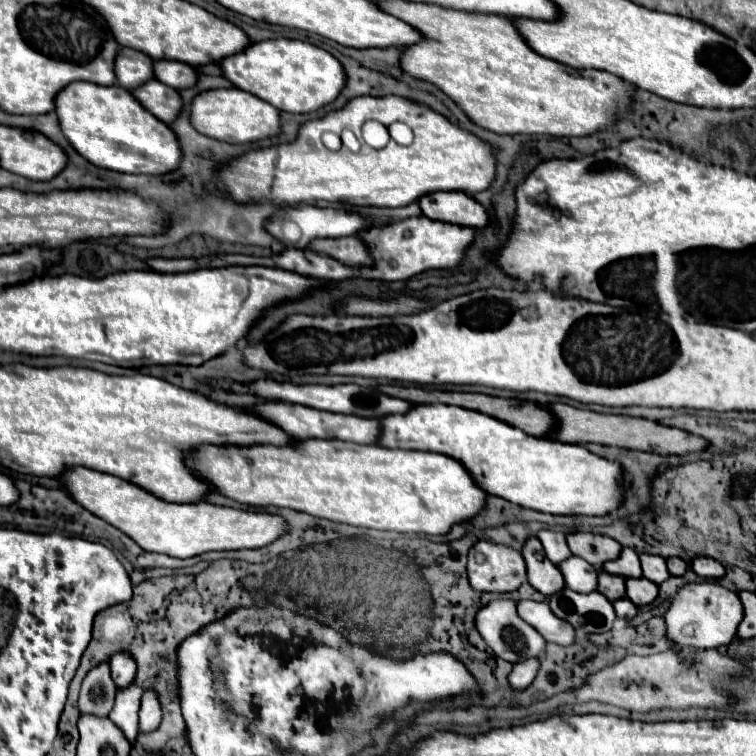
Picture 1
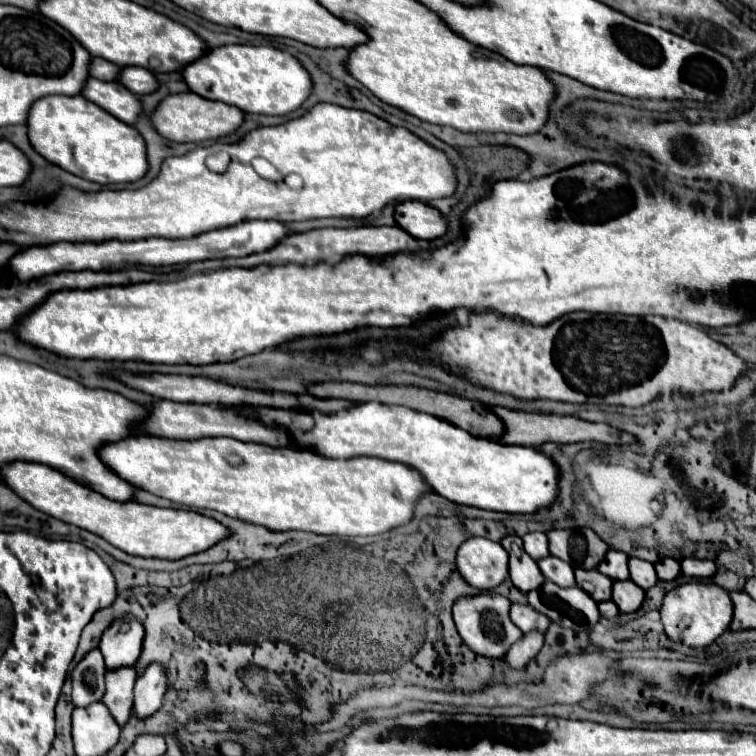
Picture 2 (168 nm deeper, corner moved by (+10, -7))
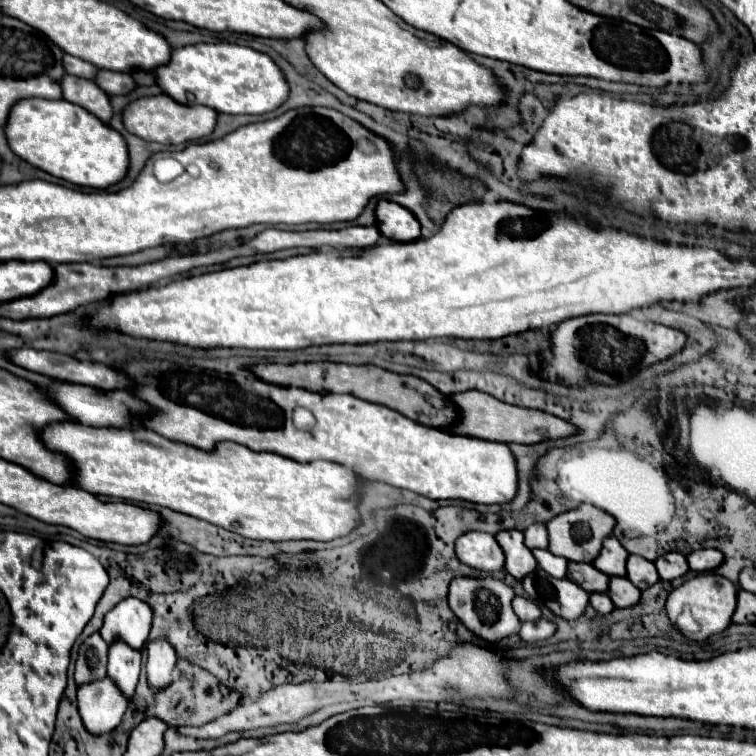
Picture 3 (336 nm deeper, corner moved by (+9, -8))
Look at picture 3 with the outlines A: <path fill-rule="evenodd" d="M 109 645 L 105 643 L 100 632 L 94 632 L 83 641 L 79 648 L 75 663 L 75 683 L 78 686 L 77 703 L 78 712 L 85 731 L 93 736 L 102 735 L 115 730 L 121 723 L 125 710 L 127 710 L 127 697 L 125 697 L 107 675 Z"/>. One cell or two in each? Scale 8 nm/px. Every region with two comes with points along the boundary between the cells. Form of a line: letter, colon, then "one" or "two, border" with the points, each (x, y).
A: two, border (107, 677), (84, 683), (78, 687)

